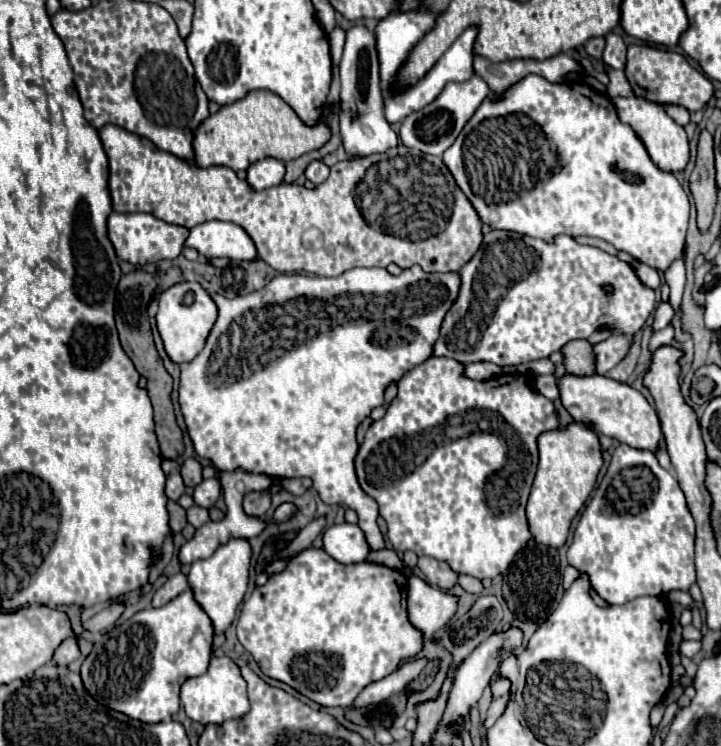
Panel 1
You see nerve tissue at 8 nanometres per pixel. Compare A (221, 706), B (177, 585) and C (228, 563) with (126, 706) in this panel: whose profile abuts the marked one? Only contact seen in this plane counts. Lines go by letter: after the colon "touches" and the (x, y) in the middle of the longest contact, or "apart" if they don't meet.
A: touches (190, 677)
B: touches (168, 601)
C: touches (202, 609)

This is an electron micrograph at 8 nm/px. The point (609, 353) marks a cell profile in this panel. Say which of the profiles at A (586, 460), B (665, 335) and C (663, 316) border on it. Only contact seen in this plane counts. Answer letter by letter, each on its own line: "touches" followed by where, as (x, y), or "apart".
A: apart
B: apart
C: apart

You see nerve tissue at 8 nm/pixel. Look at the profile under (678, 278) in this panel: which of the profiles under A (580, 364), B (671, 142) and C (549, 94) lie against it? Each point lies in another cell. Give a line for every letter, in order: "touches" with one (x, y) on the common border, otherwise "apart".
A: apart
B: apart
C: touches (673, 261)

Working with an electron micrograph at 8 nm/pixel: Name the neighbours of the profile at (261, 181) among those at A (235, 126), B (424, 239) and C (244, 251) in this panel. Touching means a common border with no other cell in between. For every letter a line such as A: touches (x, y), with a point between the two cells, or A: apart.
A: touches (266, 157)
B: touches (260, 189)
C: apart

